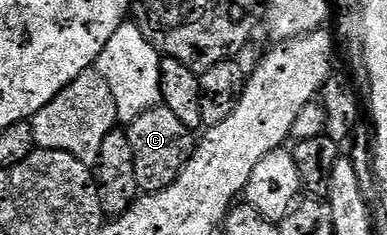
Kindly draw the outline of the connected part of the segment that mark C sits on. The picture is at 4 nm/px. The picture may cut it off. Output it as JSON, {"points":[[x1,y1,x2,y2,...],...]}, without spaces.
{"points":[[164,106,139,114,139,118,135,118,127,125,127,133,134,155,135,178,138,179,138,186,142,193,158,192,171,186,171,182,179,178,179,174,193,156,194,129,183,126,178,116,171,114,171,110]]}

